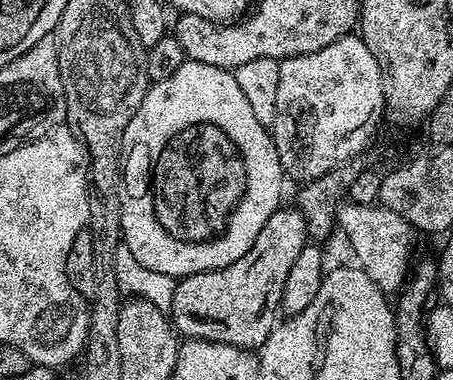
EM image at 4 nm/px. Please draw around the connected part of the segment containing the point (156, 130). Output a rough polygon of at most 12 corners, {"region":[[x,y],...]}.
{"region":[[185,60],[126,124],[122,241],[177,280],[281,209],[235,73]]}

